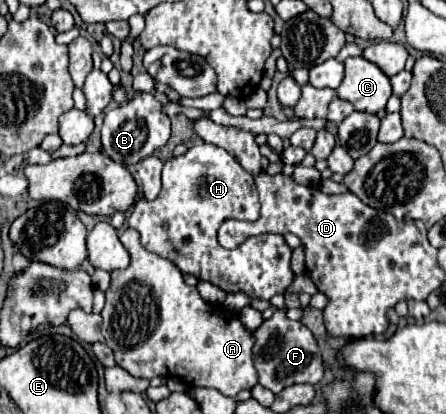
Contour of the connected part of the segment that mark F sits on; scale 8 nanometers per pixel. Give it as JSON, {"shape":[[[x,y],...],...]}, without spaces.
{"shape":[[[287,307],[275,309],[273,317],[263,321],[263,325],[255,331],[255,367],[259,369],[259,383],[273,393],[279,393],[281,389],[293,385],[293,383],[309,383],[315,385],[323,377],[323,359],[321,349],[317,345],[317,339],[313,333],[301,323],[291,321],[287,317]]]}

